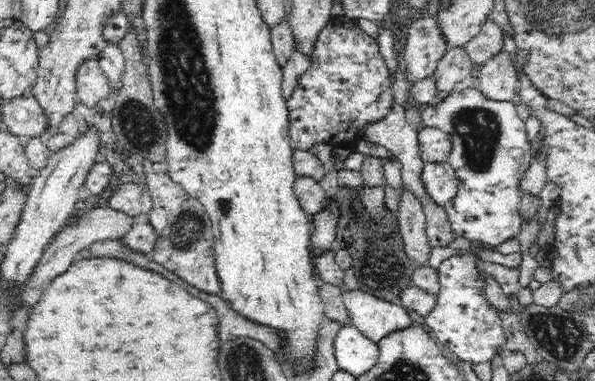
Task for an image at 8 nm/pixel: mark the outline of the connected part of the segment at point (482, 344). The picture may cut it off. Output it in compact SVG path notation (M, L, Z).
M463 254L449 257L438 267L440 289L436 307L425 317L441 347L449 348L461 360L476 364L489 363L495 348L504 344L506 337L496 311L483 296L483 283L475 270L474 256Z

